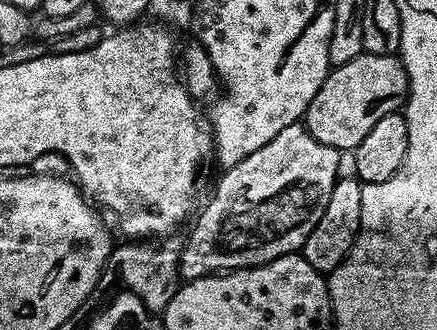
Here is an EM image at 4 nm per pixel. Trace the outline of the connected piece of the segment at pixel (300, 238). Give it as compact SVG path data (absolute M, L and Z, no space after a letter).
M298 123L291 127L283 127L283 131L279 131L279 135L275 135L275 139L271 139L271 143L263 143L263 147L259 147L259 151L251 151L251 155L247 155L247 159L235 163L235 167L224 170L220 174L222 177L217 181L217 190L214 191L213 198L206 203L205 210L203 210L203 205L200 212L196 214L197 222L194 223L189 238L184 238L179 262L180 276L185 281L194 281L200 277L209 277L212 273L223 273L230 269L250 269L253 265L266 265L269 261L286 257L288 253L304 250L307 235L311 235L311 231L315 231L315 223L319 223L319 218L323 216L323 210L327 208L327 203L331 200L331 191L335 189L337 178L342 172L341 157L343 157L342 150L327 147L327 143L319 143L319 139L315 139L305 130L304 124Z

